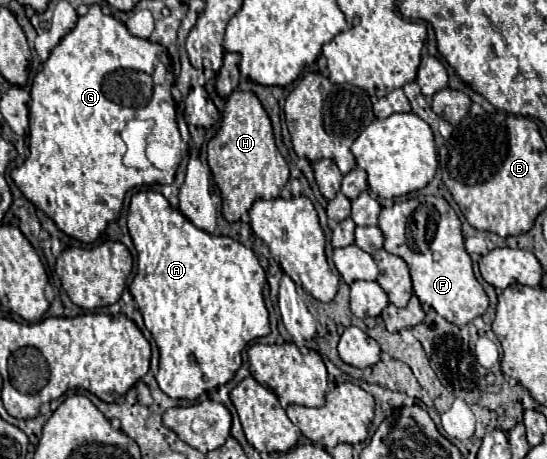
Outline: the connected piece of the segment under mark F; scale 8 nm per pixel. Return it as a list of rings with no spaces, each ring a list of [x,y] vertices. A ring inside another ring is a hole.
[[[424,196],[424,198],[408,198],[402,202],[396,202],[390,208],[382,208],[380,212],[380,222],[378,228],[384,232],[384,248],[394,254],[400,256],[408,268],[410,268],[410,276],[412,276],[412,284],[414,284],[414,294],[420,298],[422,304],[432,306],[444,320],[456,324],[456,326],[464,326],[468,322],[472,322],[476,316],[482,316],[488,308],[488,296],[482,288],[482,284],[476,280],[474,272],[472,272],[472,260],[468,256],[468,252],[464,250],[464,236],[462,236],[462,222],[458,218],[458,214],[454,212],[454,208],[440,196]],[[422,204],[430,204],[432,214],[438,214],[436,220],[436,234],[432,236],[434,240],[430,240],[432,244],[428,246],[416,246],[414,238],[408,236],[408,226],[412,216],[416,214],[418,206]]]

